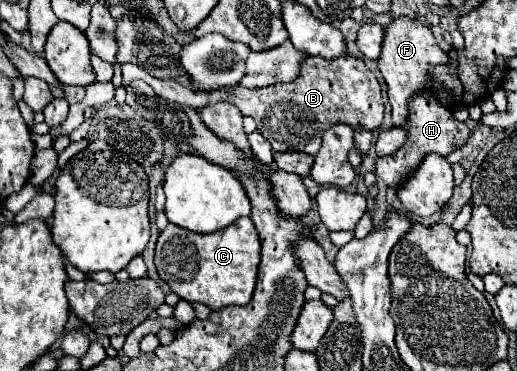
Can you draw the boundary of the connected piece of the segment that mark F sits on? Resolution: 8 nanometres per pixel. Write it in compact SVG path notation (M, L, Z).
M397 18L387 26L377 66L389 86L393 126L403 126L409 120L409 100L419 92L433 92L443 106L451 104L451 92L431 74L433 66L445 66L445 64L449 64L449 56L439 48L433 32L425 24L411 18Z

